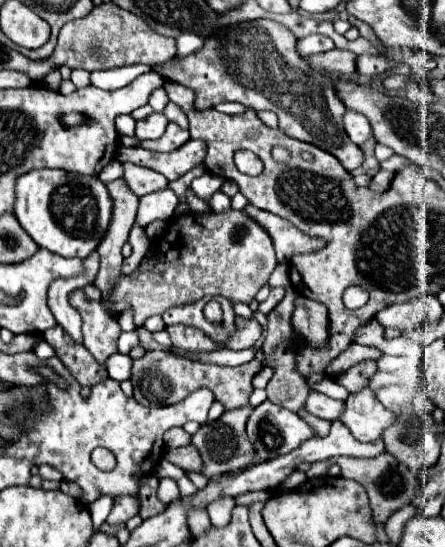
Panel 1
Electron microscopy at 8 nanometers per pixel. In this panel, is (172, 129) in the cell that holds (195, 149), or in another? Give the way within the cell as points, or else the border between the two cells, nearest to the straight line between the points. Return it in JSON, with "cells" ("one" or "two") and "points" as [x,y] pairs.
{"cells":"two","points":[[140,145],[147,150],[169,153],[184,146],[185,142],[191,139]]}

